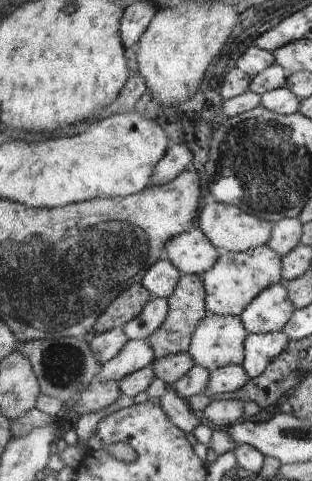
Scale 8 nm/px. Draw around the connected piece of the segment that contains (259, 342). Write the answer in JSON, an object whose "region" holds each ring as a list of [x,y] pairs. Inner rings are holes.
{"region":[[[286,332],[249,334],[244,367],[252,378],[261,376],[278,357],[289,349],[291,343],[292,339]]]}

